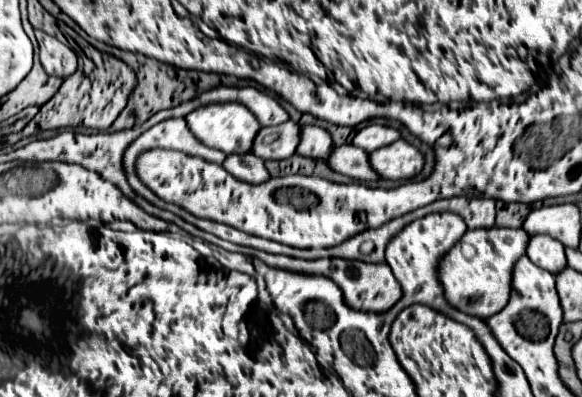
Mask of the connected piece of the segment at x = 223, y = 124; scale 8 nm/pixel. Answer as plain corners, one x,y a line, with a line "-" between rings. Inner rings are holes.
212,103
206,105
202,109
192,111
186,117
186,123
190,127
190,131
196,135
198,141
202,141
204,145
212,147
212,149
220,149
226,155
230,153
238,153
238,155
246,155
250,153
250,145
254,145
254,133
258,133
258,129
262,125
258,125
258,119
240,103

